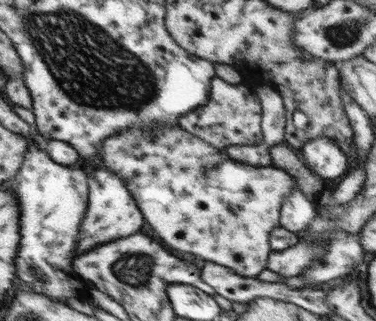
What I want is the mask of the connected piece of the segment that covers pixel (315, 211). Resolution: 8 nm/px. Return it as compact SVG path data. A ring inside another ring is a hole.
M297 188L285 202L281 225L294 233L300 233L314 222L314 218L318 216L319 212L320 209L307 202L307 196Z

